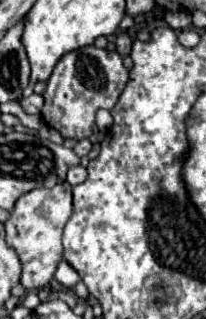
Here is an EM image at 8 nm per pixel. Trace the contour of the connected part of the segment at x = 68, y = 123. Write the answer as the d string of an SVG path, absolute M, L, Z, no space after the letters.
M94 45L66 53L54 67L48 89L44 93L44 121L54 127L64 139L86 139L92 135L94 115L98 109L112 109L128 83L128 69L116 51L98 49Z

